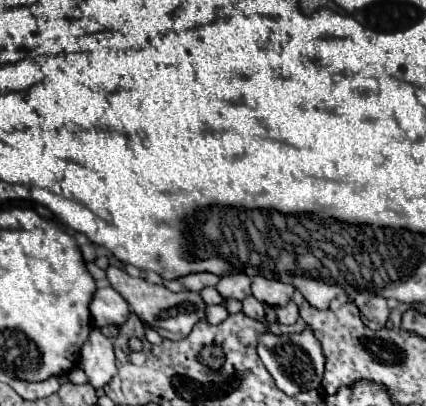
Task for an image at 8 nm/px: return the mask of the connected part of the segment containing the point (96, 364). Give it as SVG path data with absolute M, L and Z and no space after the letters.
M93 327L89 339L81 347L81 367L93 387L103 387L117 373L113 339L105 337L99 327Z

